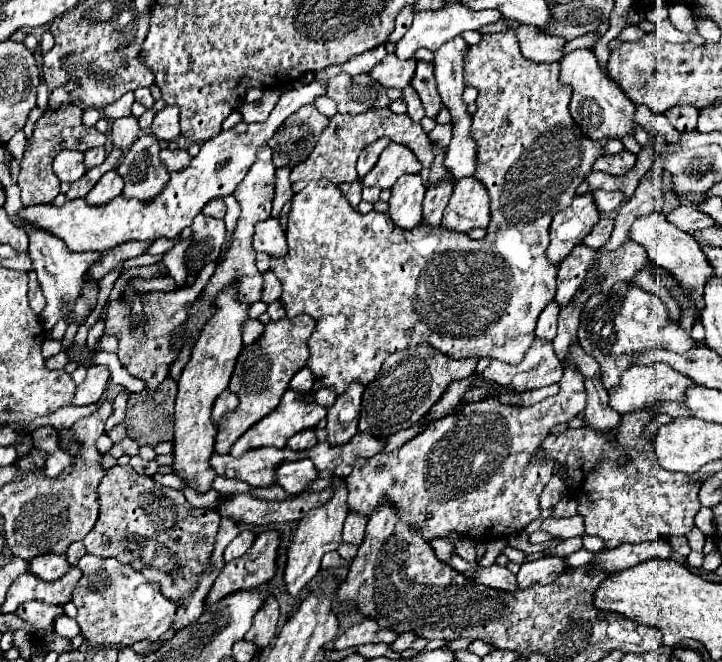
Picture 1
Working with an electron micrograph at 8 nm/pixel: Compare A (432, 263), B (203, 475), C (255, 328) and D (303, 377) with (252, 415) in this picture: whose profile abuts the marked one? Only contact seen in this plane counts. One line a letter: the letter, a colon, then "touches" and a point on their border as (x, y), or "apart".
A: touches (310, 333)
B: touches (233, 366)
C: touches (257, 338)
D: touches (295, 374)

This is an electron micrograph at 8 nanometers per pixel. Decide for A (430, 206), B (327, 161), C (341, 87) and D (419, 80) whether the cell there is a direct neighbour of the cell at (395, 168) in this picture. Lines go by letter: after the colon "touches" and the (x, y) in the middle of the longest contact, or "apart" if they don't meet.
A: apart
B: touches (411, 151)
C: apart
D: apart

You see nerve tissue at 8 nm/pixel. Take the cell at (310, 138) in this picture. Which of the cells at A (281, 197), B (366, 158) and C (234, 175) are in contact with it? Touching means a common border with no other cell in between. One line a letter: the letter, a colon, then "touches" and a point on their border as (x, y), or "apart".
A: touches (284, 166)
B: apart
C: touches (286, 119)

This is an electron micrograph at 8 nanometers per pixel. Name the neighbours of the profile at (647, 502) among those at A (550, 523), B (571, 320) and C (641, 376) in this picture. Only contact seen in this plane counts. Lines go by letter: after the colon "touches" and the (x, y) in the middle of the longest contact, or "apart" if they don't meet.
A: touches (582, 521)
B: touches (546, 456)
C: touches (637, 410)

